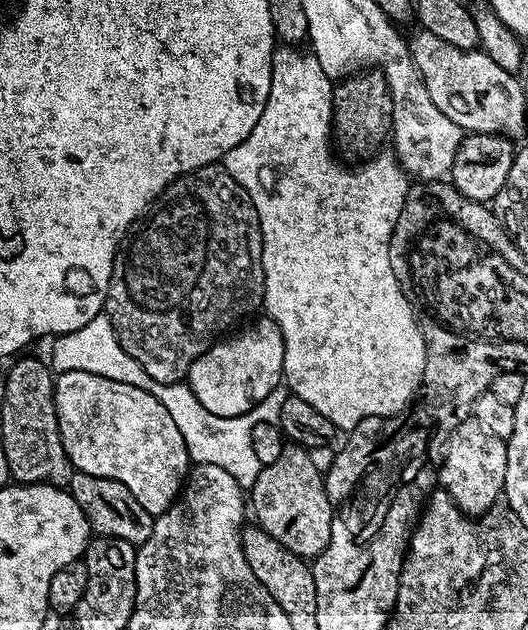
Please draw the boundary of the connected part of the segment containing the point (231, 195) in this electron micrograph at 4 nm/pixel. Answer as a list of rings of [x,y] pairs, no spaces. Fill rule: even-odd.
[[[222,163],[210,164],[195,172],[186,172],[174,180],[160,194],[153,207],[126,233],[125,242],[120,243],[119,251],[115,253],[115,265],[111,275],[111,285],[107,291],[105,314],[111,320],[116,338],[121,342],[125,354],[129,354],[143,367],[149,378],[157,378],[157,382],[178,384],[186,381],[187,371],[216,343],[224,334],[230,333],[231,328],[242,316],[247,316],[255,307],[262,305],[265,300],[265,241],[261,234],[259,215],[253,206],[246,190],[227,173]]]

